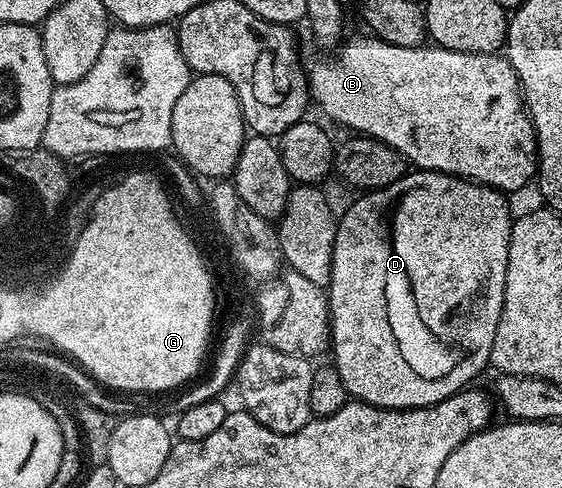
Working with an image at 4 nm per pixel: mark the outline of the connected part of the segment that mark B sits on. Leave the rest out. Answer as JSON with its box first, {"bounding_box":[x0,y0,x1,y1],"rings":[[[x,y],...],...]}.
{"bounding_box":[308,37,537,192],"rings":[[[368,37],[346,41],[340,47],[341,54],[308,67],[312,101],[331,121],[350,126],[358,135],[386,142],[418,170],[454,174],[457,178],[494,186],[502,192],[521,190],[534,181],[537,134],[525,109],[521,82],[508,58],[500,53],[464,54],[444,50],[436,44],[396,47],[379,37]]]}

